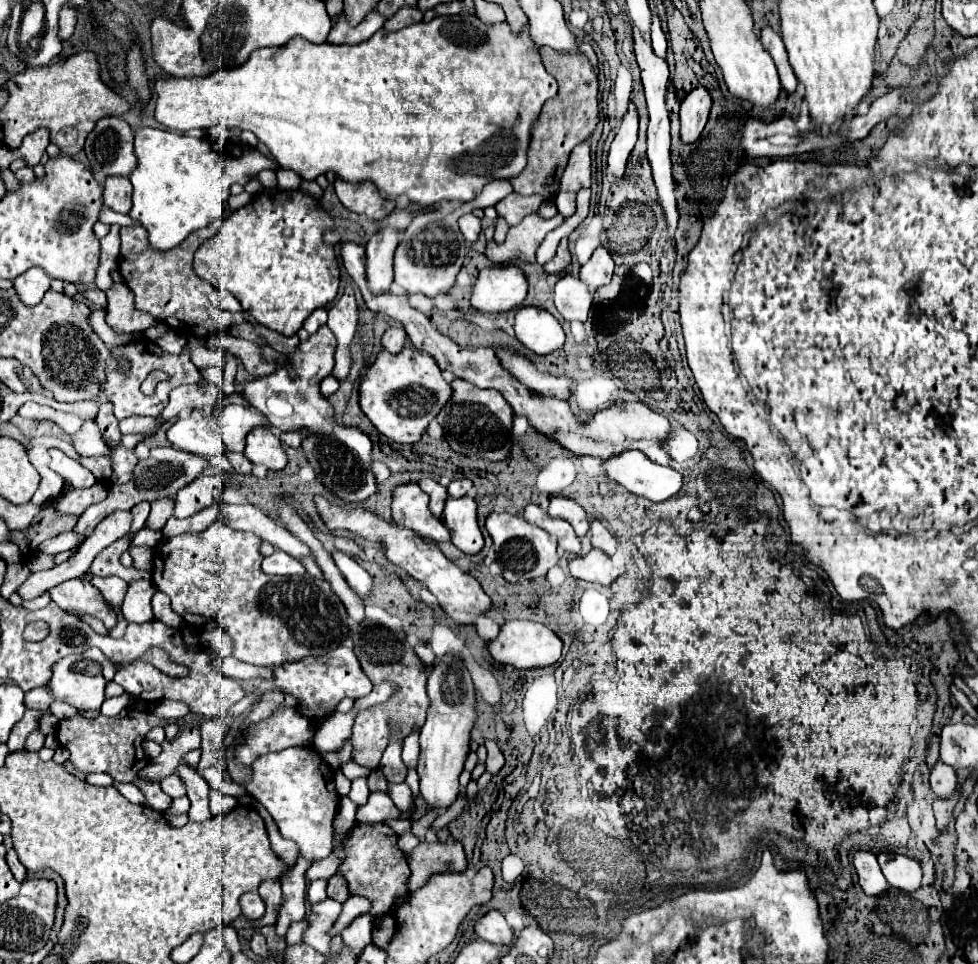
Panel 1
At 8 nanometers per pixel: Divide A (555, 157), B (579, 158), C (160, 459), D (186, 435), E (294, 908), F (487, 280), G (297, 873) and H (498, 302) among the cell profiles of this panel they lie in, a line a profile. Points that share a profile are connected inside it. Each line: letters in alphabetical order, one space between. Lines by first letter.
A
B
C
D
E G
F H

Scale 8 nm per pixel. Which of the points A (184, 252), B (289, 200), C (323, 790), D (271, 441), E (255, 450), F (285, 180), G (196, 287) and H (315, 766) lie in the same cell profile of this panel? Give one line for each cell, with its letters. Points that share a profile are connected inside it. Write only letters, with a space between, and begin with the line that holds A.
A G
B
C H
D E
F

